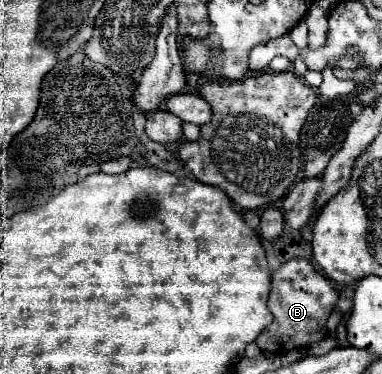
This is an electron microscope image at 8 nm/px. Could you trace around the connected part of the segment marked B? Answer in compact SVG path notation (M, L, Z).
M291 259L283 263L271 277L269 293L269 311L273 313L273 323L257 337L257 345L265 353L287 353L291 349L301 349L311 343L321 341L327 335L327 319L339 299L339 293L333 289L321 273L317 273L309 261Z

